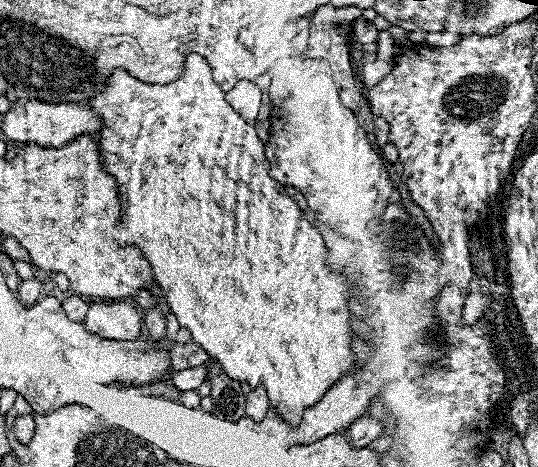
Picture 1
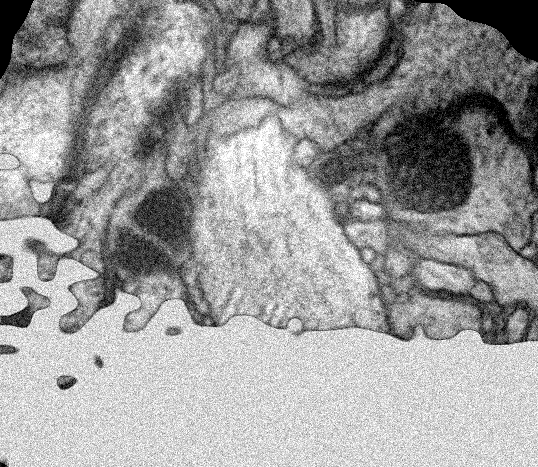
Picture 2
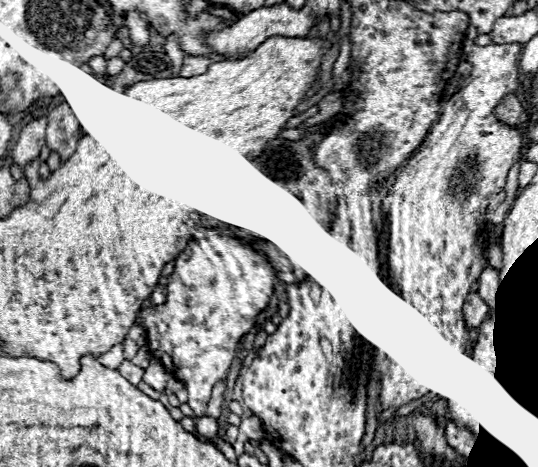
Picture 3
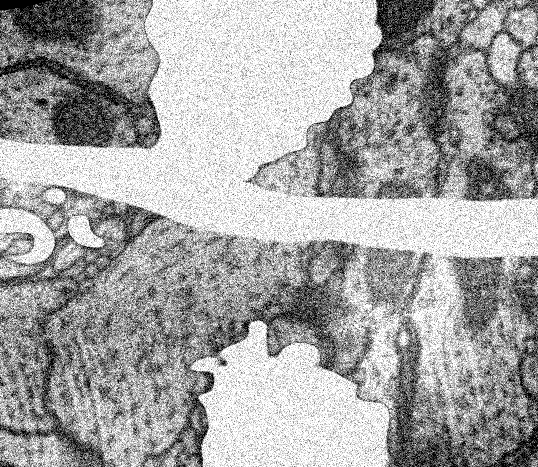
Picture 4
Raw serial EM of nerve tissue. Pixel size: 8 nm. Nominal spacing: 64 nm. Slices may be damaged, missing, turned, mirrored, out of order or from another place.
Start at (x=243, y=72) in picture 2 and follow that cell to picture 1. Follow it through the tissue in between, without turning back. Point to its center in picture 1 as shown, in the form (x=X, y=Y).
(x=328, y=458)

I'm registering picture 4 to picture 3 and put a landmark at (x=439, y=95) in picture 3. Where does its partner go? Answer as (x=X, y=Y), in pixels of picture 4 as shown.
(x=432, y=130)

